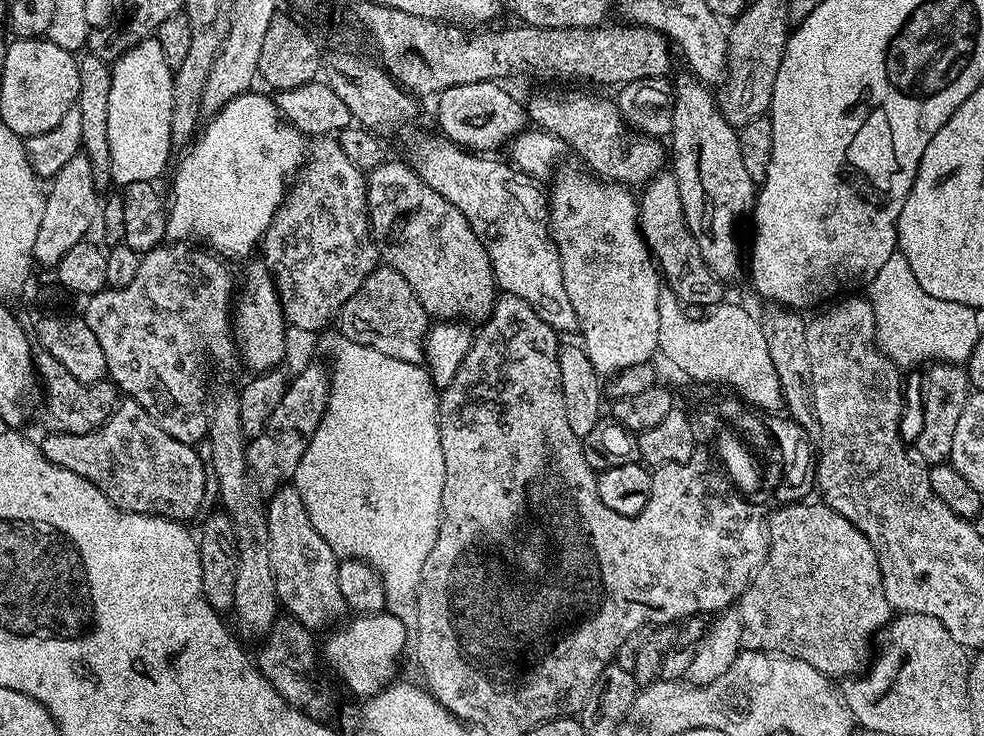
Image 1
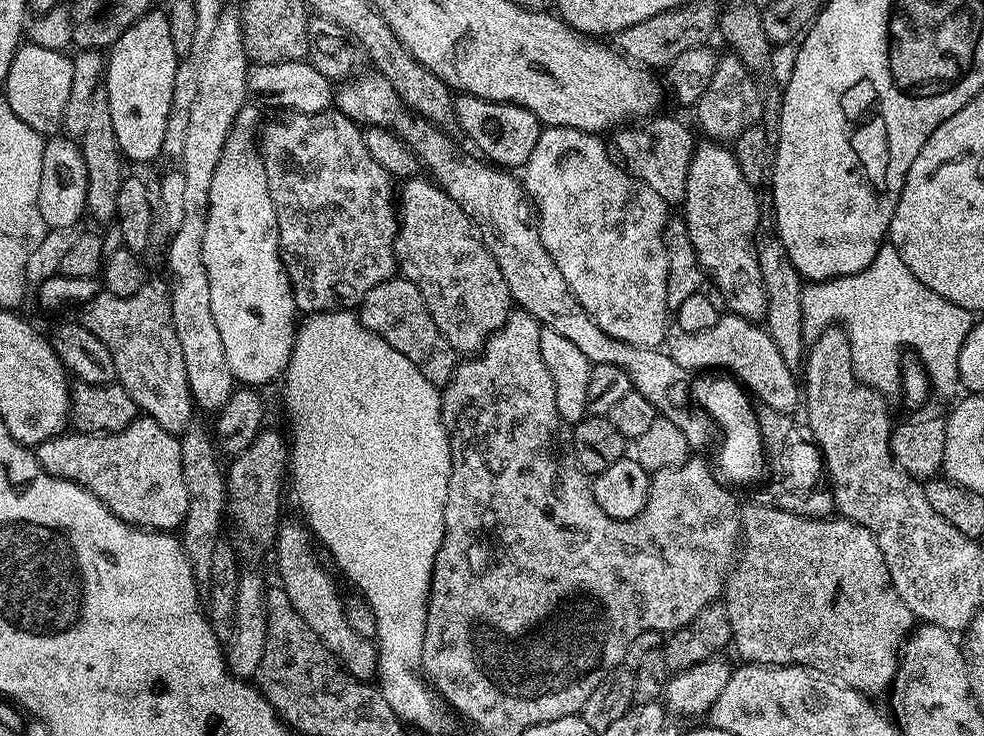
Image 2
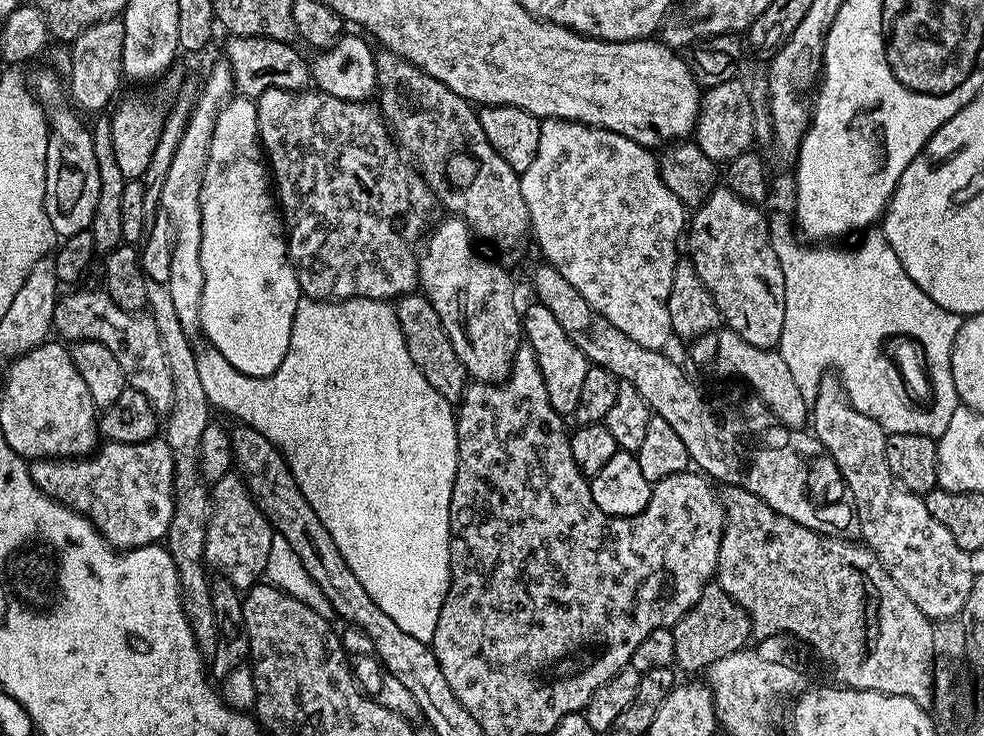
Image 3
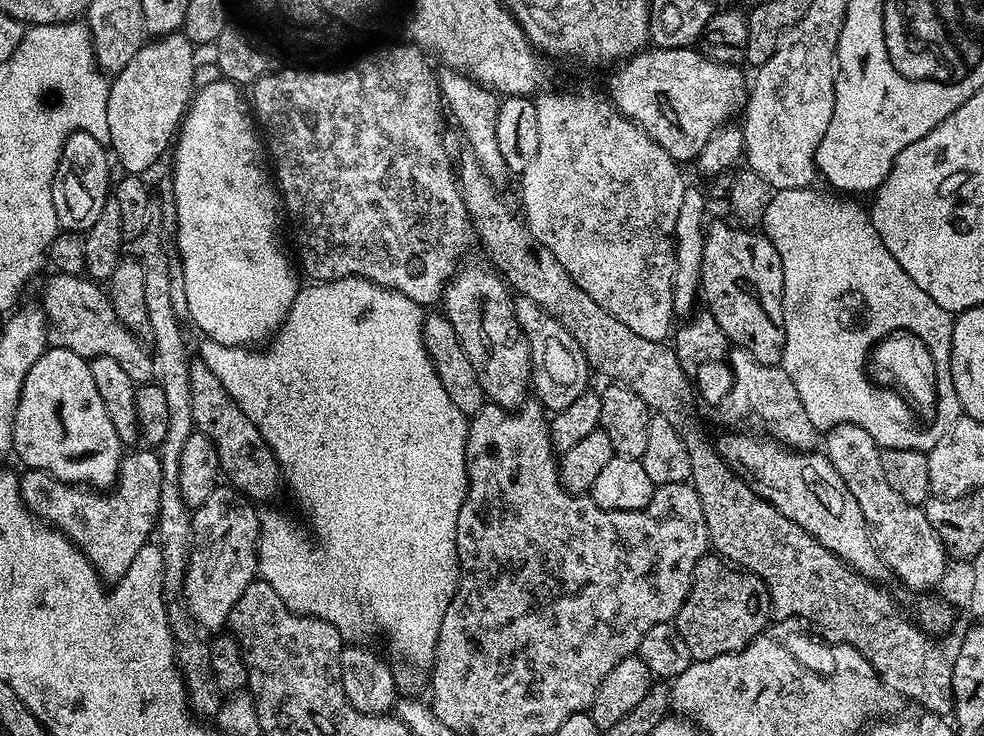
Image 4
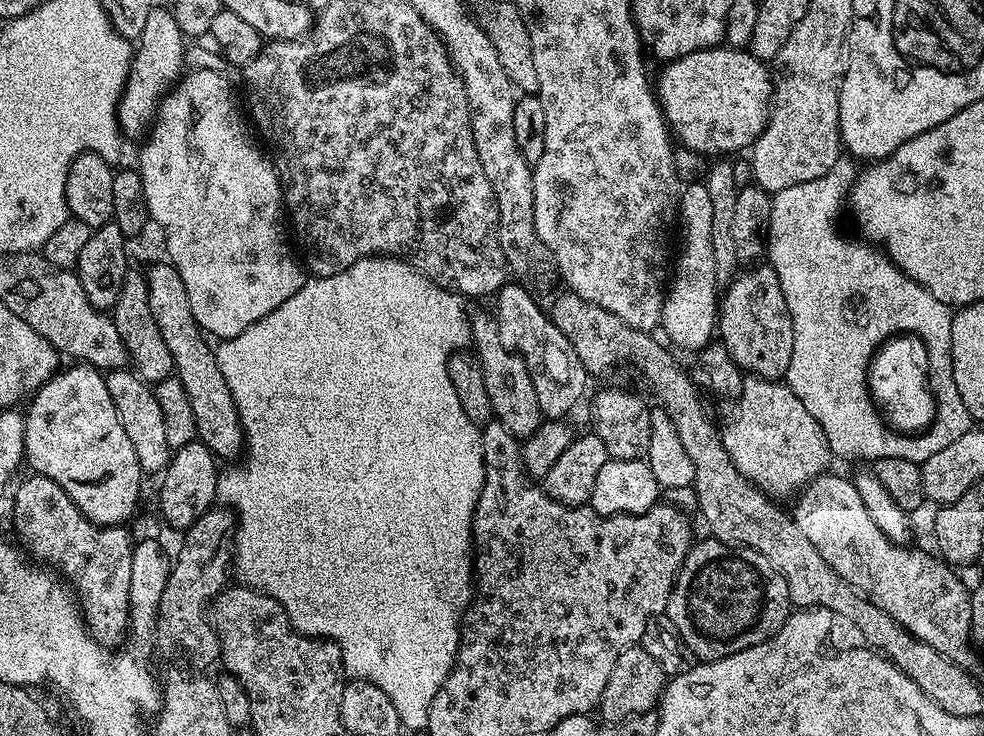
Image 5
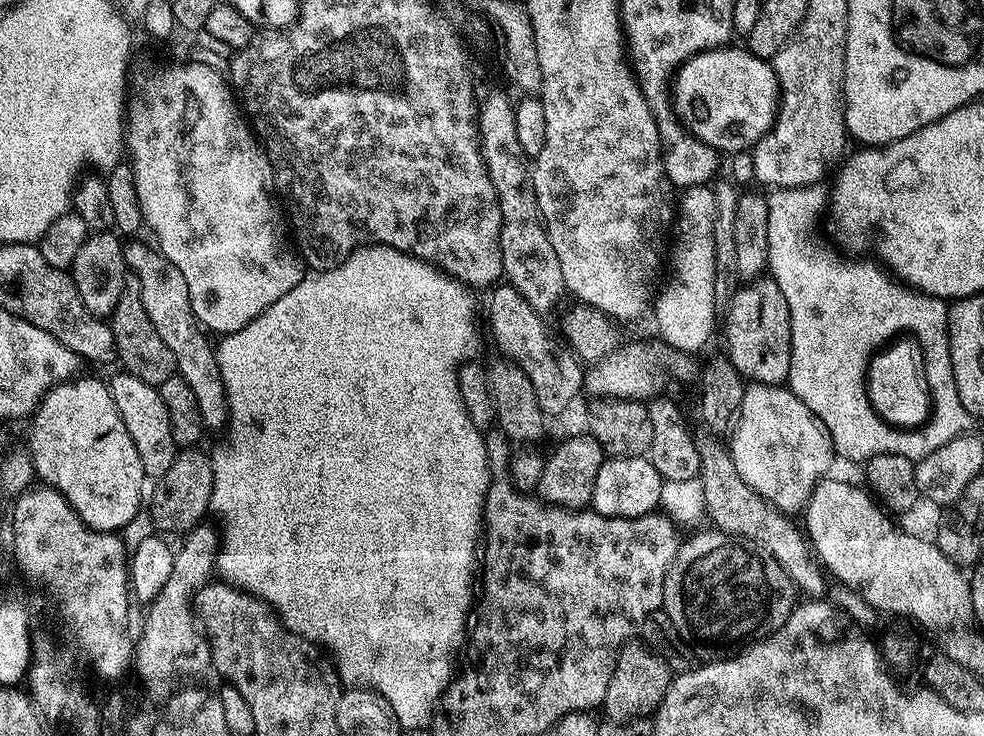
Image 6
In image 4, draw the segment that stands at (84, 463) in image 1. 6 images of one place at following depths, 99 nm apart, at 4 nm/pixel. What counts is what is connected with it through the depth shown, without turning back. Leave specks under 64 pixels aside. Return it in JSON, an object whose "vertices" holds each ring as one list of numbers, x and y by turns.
{"vertices":[[144,451,148,452,125,455,120,469,120,479,107,494,89,490,84,486,66,484,49,472,28,470,23,473,25,476,19,477,20,496,24,499,24,507,45,524,58,532,63,532,95,566,97,576,105,582,119,582,126,570,130,570,130,562,138,558,138,550,142,550,142,546,153,539,156,531,156,520,160,517,158,498,162,494,162,466,155,451]]}

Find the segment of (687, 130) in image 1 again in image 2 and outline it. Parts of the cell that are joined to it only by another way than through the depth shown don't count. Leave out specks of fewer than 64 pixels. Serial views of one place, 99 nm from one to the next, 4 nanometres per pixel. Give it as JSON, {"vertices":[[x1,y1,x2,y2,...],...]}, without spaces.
{"vertices":[[707,138,695,145,692,161,688,166,685,198,682,203,682,221,688,228,690,242,698,254,700,264,720,291,720,300,727,311,743,320,760,322,767,314,767,290,763,284,759,258,756,257,756,239,760,227,760,201,757,189,738,170,735,151,723,143]]}

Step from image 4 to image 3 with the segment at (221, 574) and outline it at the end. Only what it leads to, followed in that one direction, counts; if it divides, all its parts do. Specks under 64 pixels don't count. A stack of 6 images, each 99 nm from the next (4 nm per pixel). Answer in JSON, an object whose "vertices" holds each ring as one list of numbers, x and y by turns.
{"vertices":[[228,472,211,485,212,517,206,530,204,563,209,569,224,568,223,575,231,579,238,590,247,590,268,571,270,546,272,545,272,523,262,514,255,500,248,495,248,486,243,476]]}

